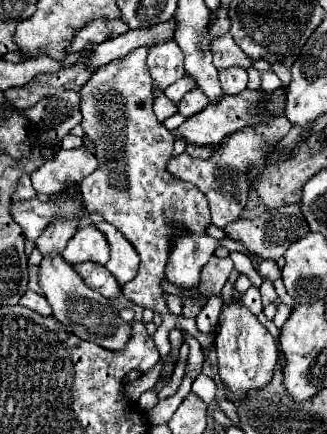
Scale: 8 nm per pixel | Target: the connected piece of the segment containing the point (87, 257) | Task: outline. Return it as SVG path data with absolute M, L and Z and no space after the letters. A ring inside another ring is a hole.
M87 225L87 227L81 227L69 239L61 255L71 265L85 263L85 261L95 261L99 265L105 265L109 261L109 243L97 227Z

